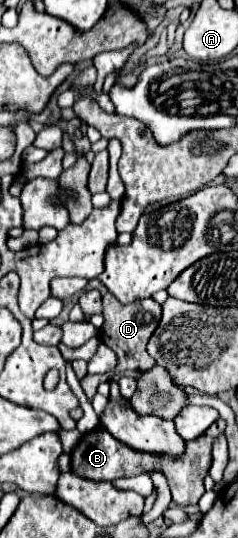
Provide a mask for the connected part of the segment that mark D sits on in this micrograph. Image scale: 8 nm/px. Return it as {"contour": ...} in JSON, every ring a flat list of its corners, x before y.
{"contour":[[105,294,103,296,103,318,105,318,105,324,101,328,101,342,105,342,109,348,115,350,117,358,119,358,119,364,113,372,107,372,107,374,97,374,97,376,91,376,87,374,83,380,81,380,81,388,87,396,87,400,91,402,93,396,97,394,97,386,99,382,103,380,113,380,113,376,118,373,127,372,127,370,147,370,151,366,155,366,155,360,147,354,147,342,149,338,153,336,153,332,157,330,159,322,161,322,161,304,157,304,153,298,145,298,145,300,137,300,137,302,131,302,131,304,121,304,113,294]]}

